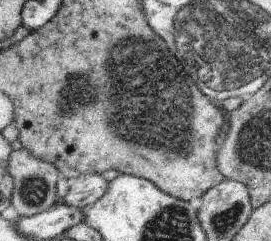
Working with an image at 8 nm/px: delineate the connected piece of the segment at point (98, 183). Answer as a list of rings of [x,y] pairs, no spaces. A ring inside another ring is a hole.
[[[100,174],[80,176],[71,182],[68,193],[61,201],[72,208],[84,210],[96,204],[108,192],[110,182],[111,180],[106,180]]]

